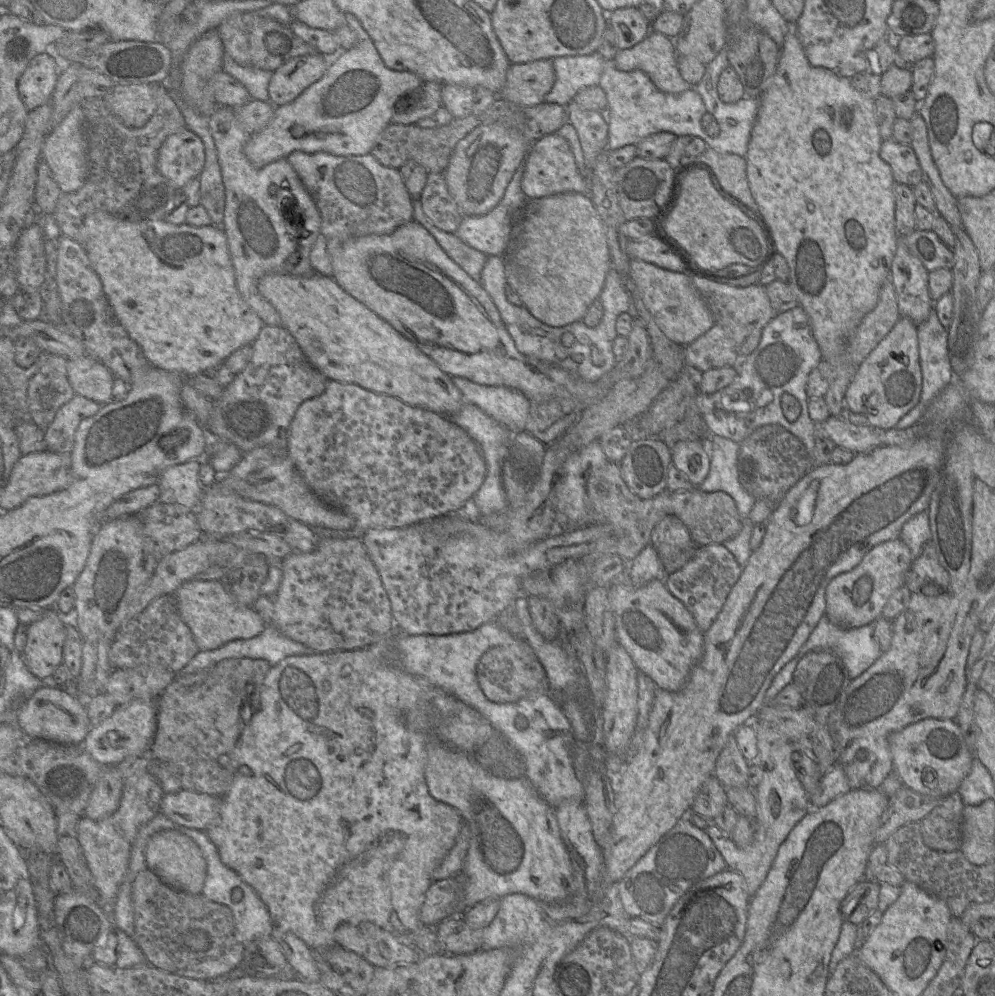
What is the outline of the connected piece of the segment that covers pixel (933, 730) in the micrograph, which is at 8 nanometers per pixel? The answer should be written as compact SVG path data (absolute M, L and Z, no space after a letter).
M926 718L888 736L893 772L902 784L922 795L945 798L956 792L970 772L974 755L954 719Z

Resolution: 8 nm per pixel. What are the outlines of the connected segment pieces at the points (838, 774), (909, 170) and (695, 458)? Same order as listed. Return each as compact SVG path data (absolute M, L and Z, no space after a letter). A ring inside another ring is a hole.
M835 762L822 776L816 792L809 797L811 808L821 808L851 790L843 767Z
M884 140L880 148L880 157L891 167L896 182L913 188L923 181L922 169L911 145Z
M698 439L676 442L671 446L672 464L682 471L693 486L698 487L710 469L709 456Z

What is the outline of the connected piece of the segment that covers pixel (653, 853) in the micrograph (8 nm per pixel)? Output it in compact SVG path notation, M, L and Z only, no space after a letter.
M680 818L617 882L625 912L661 928L679 898L694 884L727 868L704 829Z

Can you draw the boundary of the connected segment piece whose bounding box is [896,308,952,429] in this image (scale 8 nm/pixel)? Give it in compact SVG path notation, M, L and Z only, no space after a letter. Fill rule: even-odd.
M933 308L928 319L918 327L919 360L922 372L922 390L918 404L905 414L896 428L907 429L916 425L933 399L950 383L952 368L948 353L948 330L940 323Z

